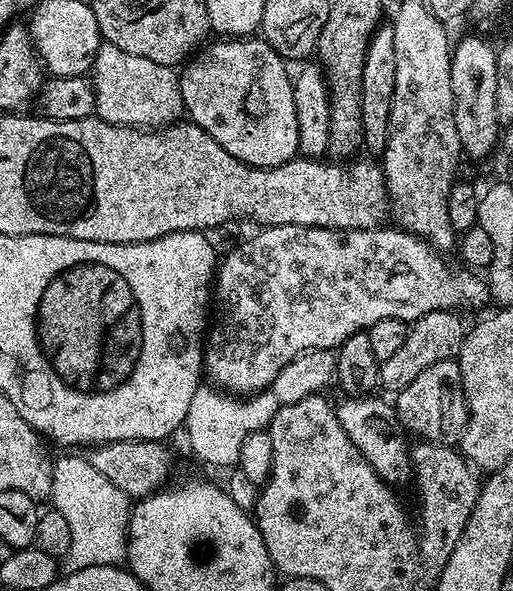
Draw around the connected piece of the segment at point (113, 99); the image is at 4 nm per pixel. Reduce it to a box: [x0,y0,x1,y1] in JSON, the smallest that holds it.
[92,42,184,129]

